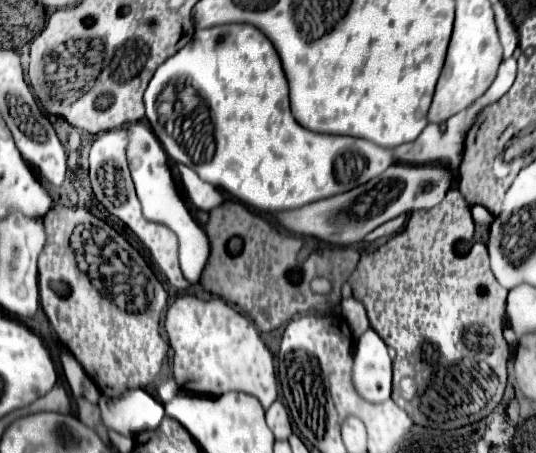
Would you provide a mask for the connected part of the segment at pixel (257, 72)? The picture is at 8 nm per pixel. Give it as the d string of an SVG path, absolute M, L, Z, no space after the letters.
M223 24L195 30L193 40L157 68L145 90L145 108L155 136L175 162L189 166L205 182L225 188L247 206L253 206L261 212L283 212L317 202L319 198L343 194L345 190L365 184L371 178L383 174L393 164L393 158L397 162L413 164L441 162L457 168L463 156L465 132L473 126L473 114L477 118L485 106L497 102L511 88L515 72L517 60L503 60L487 92L467 106L467 110L451 116L445 124L445 132L441 132L439 124L429 124L417 140L401 144L395 150L387 150L363 138L317 134L299 126L289 110L289 86L281 68L281 60L267 36L263 36L261 30L251 24Z

